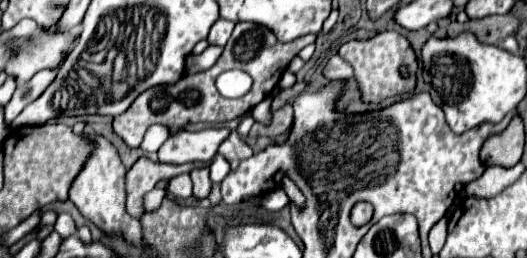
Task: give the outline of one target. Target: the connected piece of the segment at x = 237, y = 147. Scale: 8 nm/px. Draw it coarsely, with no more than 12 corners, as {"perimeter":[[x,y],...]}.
{"perimeter":[[230,135],[218,147],[218,153],[228,159],[234,171],[240,161],[254,151],[240,139]]}

